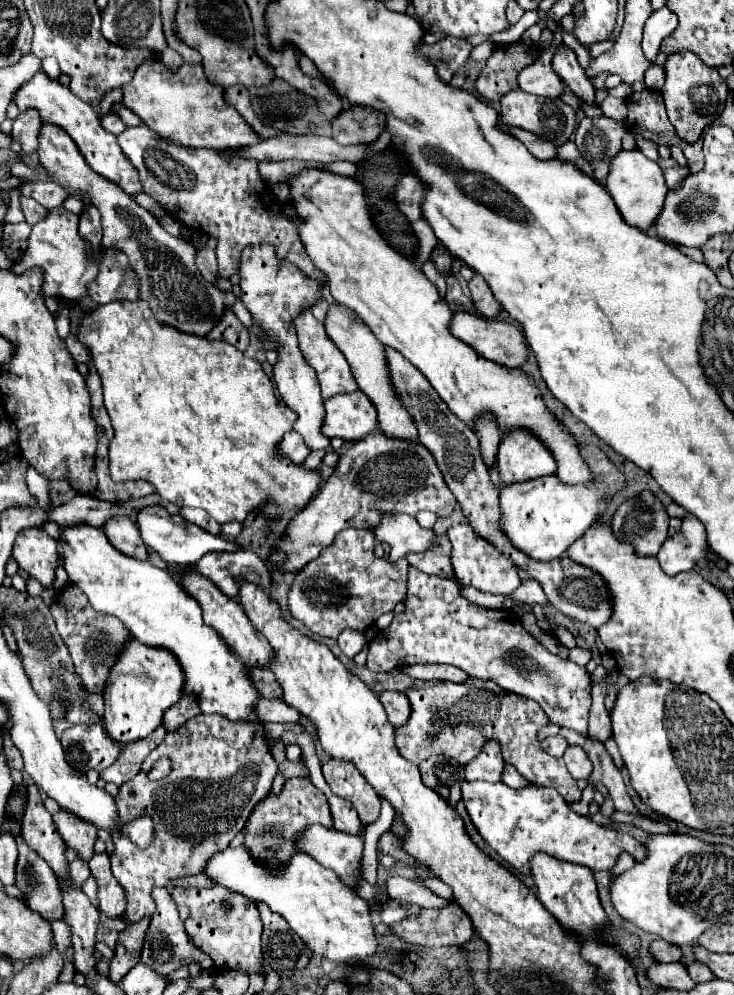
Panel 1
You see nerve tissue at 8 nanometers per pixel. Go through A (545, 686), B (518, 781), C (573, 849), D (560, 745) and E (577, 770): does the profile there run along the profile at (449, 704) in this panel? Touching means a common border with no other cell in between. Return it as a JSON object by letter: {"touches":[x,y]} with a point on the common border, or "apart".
{"A":{"touches":[515,693]},"B":{"touches":[518,772]},"C":{"touches":[552,789]},"D":{"touches":[546,751]},"E":{"touches":[568,770]}}

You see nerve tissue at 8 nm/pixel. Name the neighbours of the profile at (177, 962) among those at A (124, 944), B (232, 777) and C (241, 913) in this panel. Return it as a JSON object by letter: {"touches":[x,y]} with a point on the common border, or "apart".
{"A":{"touches":[144,939]},"B":{"touches":[153,897]},"C":{"touches":[192,940]}}

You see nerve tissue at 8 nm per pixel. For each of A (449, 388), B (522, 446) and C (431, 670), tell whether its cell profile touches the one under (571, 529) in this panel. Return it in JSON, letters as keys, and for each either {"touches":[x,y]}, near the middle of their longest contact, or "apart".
{"A":{"touches":[586,463]},"B":{"touches":[529,479]},"C":"apart"}

